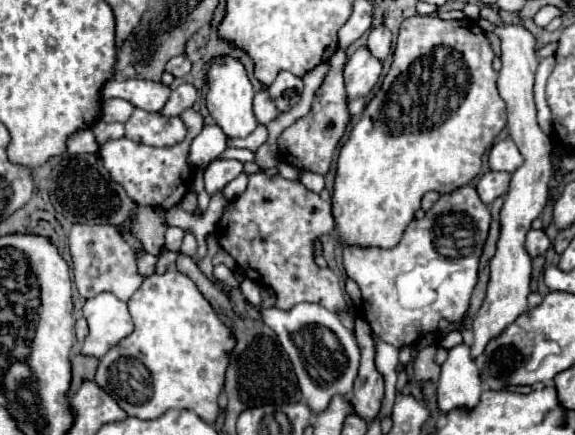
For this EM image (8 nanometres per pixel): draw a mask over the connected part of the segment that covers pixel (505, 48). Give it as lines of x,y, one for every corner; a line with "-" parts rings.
480,18
476,22
484,31
492,31
501,37
501,71
497,89
501,99
507,103
507,129
517,145
519,153
523,155
525,163
513,171
511,187
507,191
503,209
501,209
501,235
497,241
497,251
491,259
491,277
487,285
487,295
483,305
479,307
477,315
473,317
473,335
475,343
471,347
471,357
479,357
487,339
499,335
503,327
511,325
521,313
527,311
527,295
531,291
531,257
525,251
525,235
531,229
533,219
539,217
547,203
549,195
549,181
553,175
553,143
549,135
545,135
537,123
535,103
533,103
533,77
539,65
535,55
535,39
533,35
521,25
494,26
488,20

